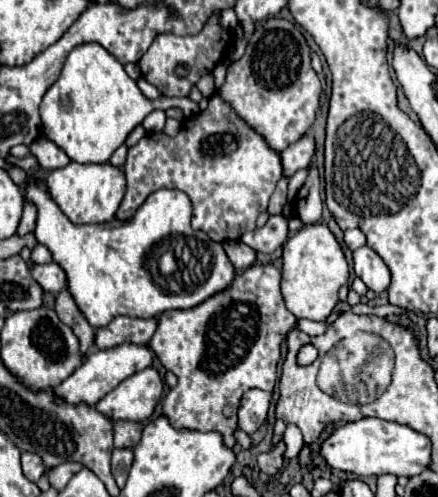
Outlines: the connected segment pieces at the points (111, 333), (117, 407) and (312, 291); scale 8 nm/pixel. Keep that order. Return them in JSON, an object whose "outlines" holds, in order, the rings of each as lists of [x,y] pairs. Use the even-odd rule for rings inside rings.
{"outlines":[[[[118,316],[114,318],[108,326],[98,328],[94,336],[94,344],[100,350],[116,348],[120,344],[148,344],[152,334],[156,332],[156,320],[148,318],[128,318],[128,316]]],[[[144,368],[124,382],[120,382],[112,392],[108,392],[96,410],[108,420],[132,420],[144,422],[152,416],[154,406],[162,396],[162,378],[154,368]]],[[[306,224],[284,244],[282,254],[282,298],[296,318],[326,320],[338,302],[340,286],[348,284],[348,262],[326,224]]]]}

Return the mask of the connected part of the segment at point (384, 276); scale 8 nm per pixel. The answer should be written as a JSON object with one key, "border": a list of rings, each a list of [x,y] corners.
{"border":[[[360,246],[354,250],[354,272],[376,294],[386,290],[390,284],[388,266],[370,246]]]}

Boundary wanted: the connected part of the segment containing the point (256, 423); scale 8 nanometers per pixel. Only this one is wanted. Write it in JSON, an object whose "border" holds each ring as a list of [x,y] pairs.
{"border":[[[256,388],[244,392],[238,408],[238,428],[248,434],[258,430],[266,422],[270,398],[272,392],[260,392]]]}

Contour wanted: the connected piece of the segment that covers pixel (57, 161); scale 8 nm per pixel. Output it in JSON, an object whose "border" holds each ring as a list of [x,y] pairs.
{"border":[[[38,138],[36,142],[30,144],[30,150],[32,154],[36,156],[38,164],[44,168],[44,170],[56,170],[56,168],[64,168],[70,158],[47,138]]]}

